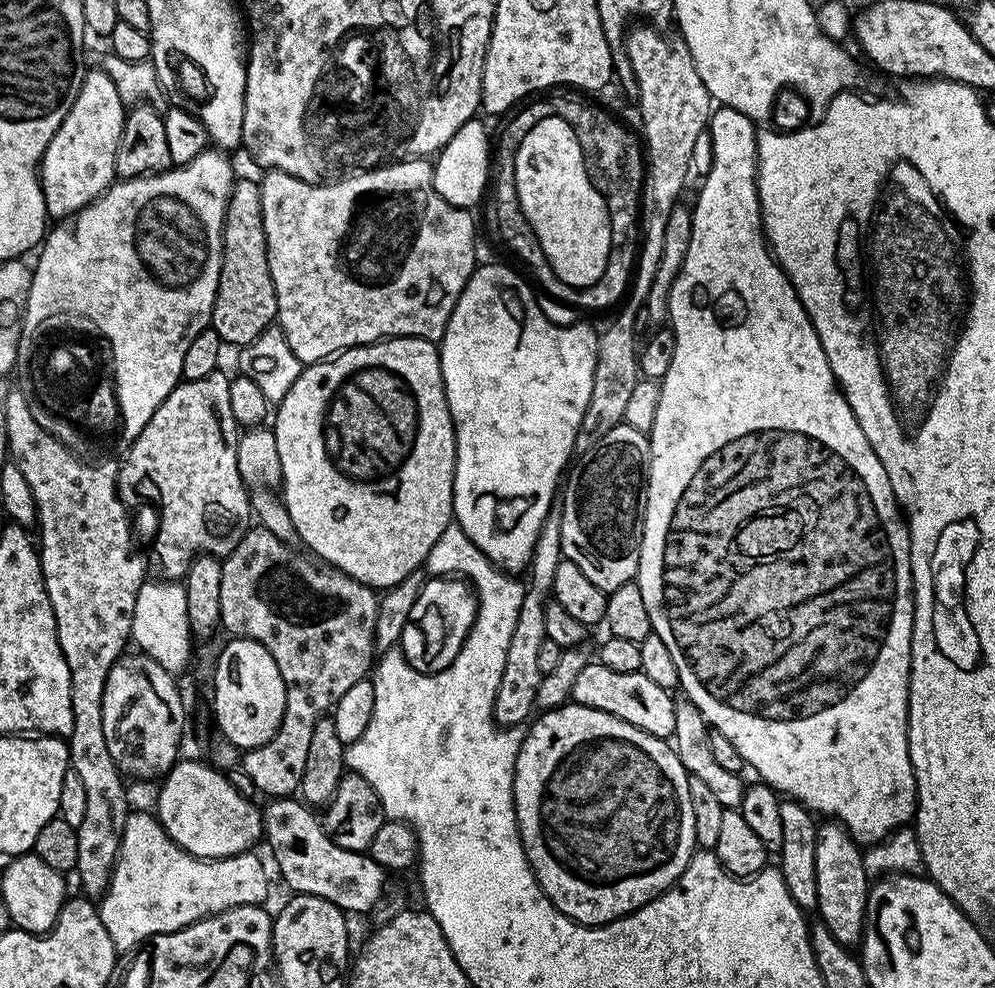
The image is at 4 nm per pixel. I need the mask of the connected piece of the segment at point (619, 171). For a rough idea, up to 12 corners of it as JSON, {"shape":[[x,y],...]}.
{"shape":[[580,108],[576,136],[602,194],[610,254],[590,288],[551,299],[612,308],[634,276],[646,152],[620,120]]}

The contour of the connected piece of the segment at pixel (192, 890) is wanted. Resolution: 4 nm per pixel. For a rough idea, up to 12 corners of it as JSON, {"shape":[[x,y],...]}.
{"shape":[[129,811],[98,904],[117,953],[243,904],[249,850],[202,860]]}

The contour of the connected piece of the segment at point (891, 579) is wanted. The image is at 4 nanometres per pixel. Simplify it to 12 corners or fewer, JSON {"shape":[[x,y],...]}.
{"shape":[[717,107],[634,583],[861,846],[916,814],[908,525]]}

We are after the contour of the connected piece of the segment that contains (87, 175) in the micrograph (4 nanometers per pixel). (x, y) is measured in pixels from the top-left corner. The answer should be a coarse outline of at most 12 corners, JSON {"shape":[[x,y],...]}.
{"shape":[[85,71],[38,165],[49,217],[117,179],[126,105]]}

